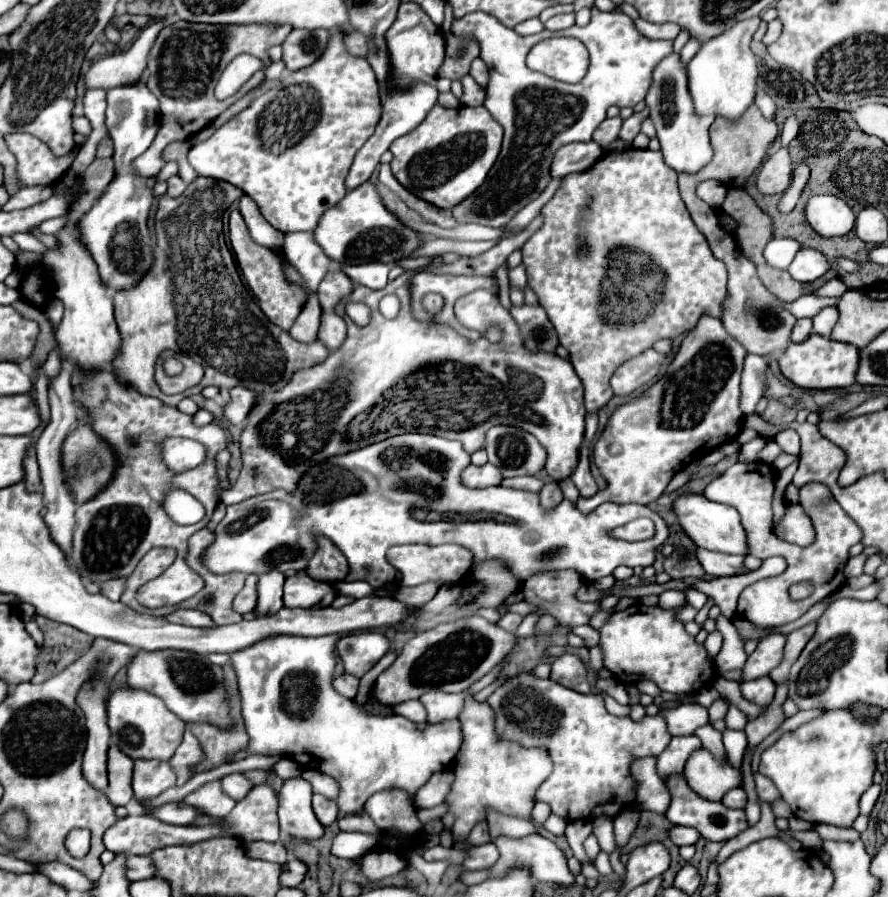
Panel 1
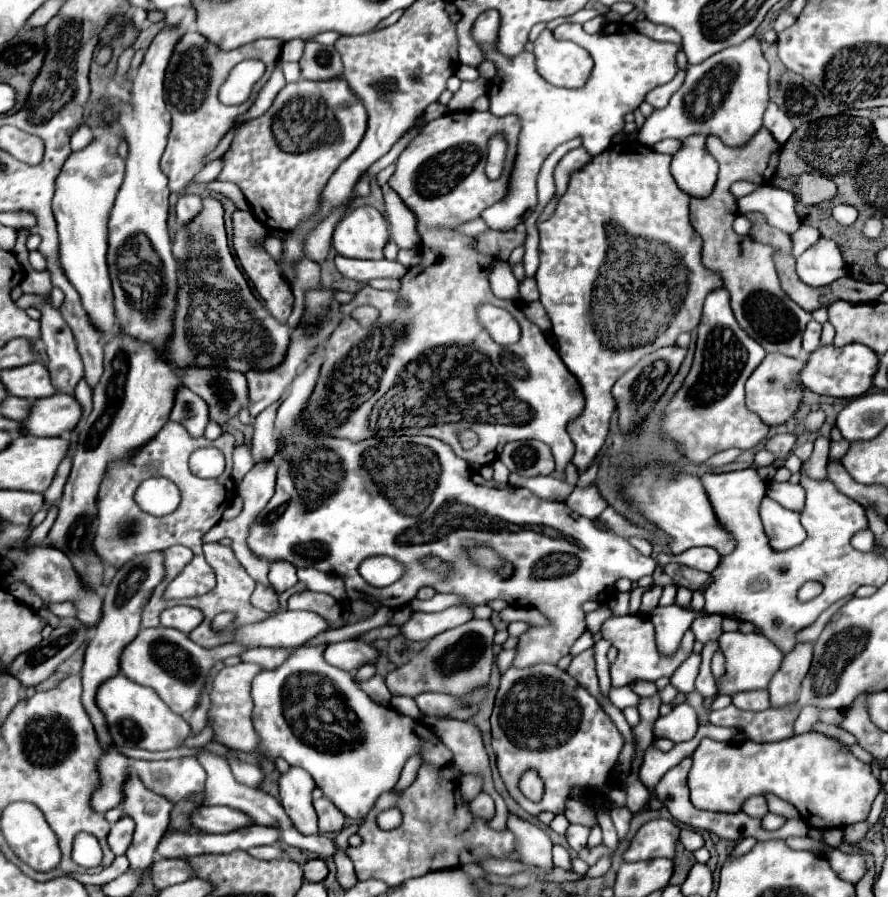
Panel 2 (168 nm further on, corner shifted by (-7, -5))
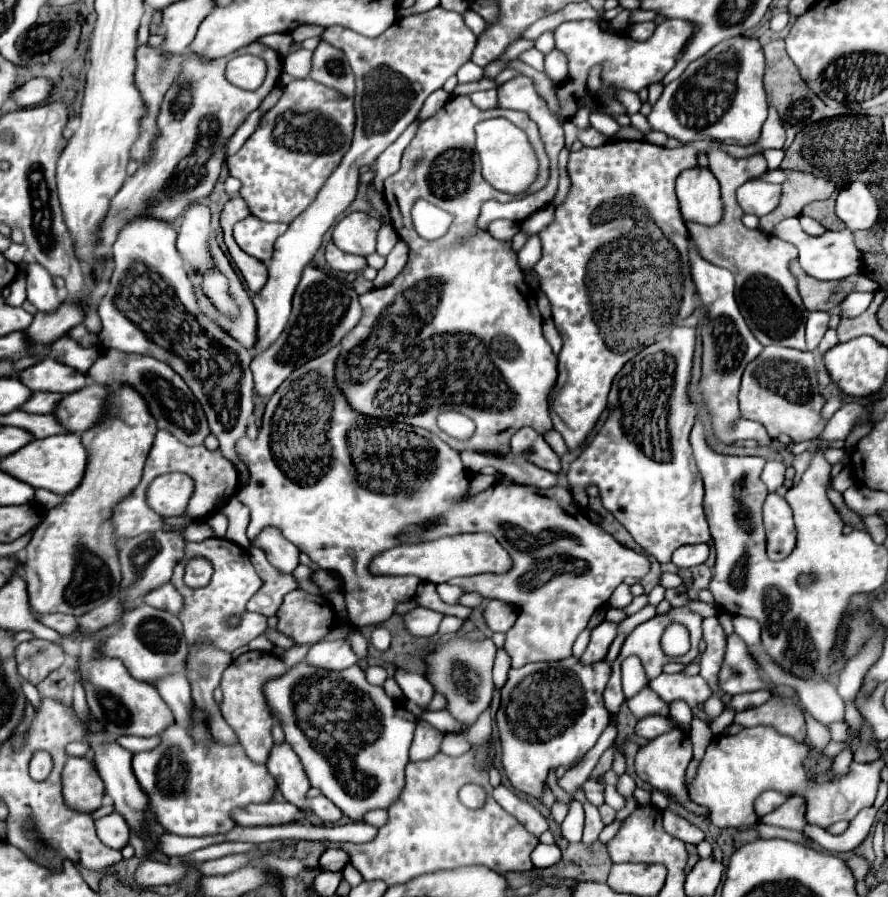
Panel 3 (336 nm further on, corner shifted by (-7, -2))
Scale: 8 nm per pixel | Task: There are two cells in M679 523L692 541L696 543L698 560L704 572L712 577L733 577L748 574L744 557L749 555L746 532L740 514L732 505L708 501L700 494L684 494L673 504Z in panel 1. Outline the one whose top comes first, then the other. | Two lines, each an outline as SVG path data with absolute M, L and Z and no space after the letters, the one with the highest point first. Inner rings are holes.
M688 493L674 502L673 509L684 532L692 538L697 547L729 555L740 555L742 558L749 555L746 532L740 514L734 506L708 501L700 494Z
M699 548L697 556L704 572L712 577L733 577L749 573L740 555L729 555Z

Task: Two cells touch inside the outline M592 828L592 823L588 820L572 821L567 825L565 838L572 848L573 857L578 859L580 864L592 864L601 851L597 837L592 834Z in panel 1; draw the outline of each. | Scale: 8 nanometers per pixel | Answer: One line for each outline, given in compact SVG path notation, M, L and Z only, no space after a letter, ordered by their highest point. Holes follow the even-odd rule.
M588 820L572 821L567 825L565 838L568 841L569 847L572 848L573 857L578 859L580 864L593 863L583 849L583 841L592 834L592 823Z
M593 834L589 835L589 837L583 841L583 849L585 849L585 853L588 855L590 860L596 860L597 855L601 851L597 837Z

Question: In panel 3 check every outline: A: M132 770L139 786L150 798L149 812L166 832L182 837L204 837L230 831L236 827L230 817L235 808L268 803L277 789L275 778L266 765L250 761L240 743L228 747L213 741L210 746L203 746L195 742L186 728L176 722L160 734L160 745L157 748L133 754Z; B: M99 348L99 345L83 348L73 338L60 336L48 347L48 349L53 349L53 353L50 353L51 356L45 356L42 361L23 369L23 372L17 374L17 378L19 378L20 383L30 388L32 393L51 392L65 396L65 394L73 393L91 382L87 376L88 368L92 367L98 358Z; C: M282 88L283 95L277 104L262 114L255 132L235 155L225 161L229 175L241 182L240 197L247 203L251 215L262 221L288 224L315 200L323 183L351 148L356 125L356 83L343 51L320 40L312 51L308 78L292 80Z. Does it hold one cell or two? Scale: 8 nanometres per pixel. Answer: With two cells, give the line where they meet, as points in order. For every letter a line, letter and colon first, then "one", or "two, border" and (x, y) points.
A: one
B: two, border (50, 356), (68, 365), (86, 375)
C: two, border (308, 78), (312, 78), (323, 85), (331, 86), (346, 96), (353, 97)

